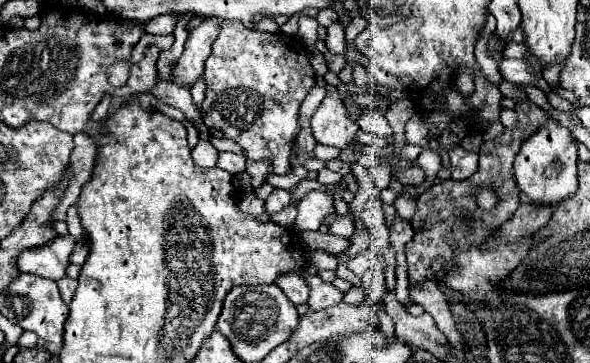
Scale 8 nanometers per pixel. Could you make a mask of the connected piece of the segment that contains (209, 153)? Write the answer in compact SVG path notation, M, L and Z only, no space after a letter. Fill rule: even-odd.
M199 141L199 145L191 151L195 165L201 167L213 167L217 163L217 149L209 141Z

